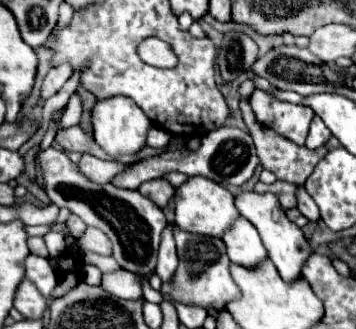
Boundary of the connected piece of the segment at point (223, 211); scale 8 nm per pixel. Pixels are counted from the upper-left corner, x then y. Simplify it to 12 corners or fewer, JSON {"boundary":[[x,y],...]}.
{"boundary":[[204,176],[176,188],[176,226],[220,238],[240,216]]}

